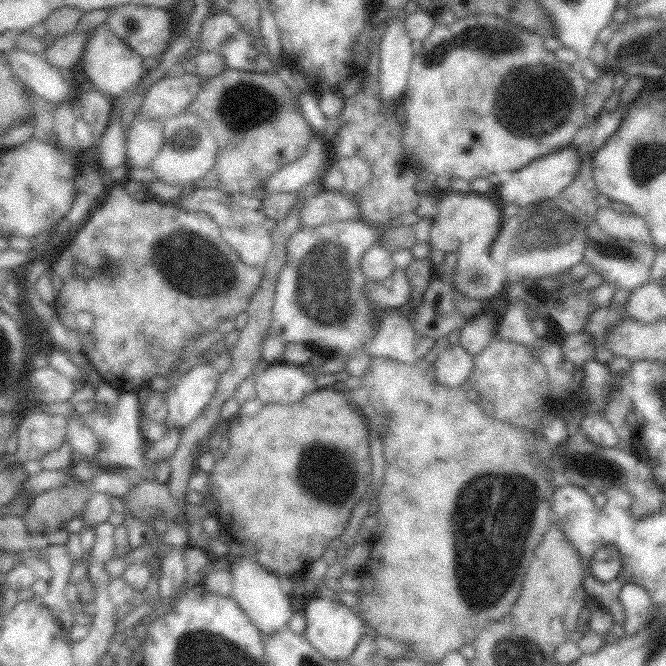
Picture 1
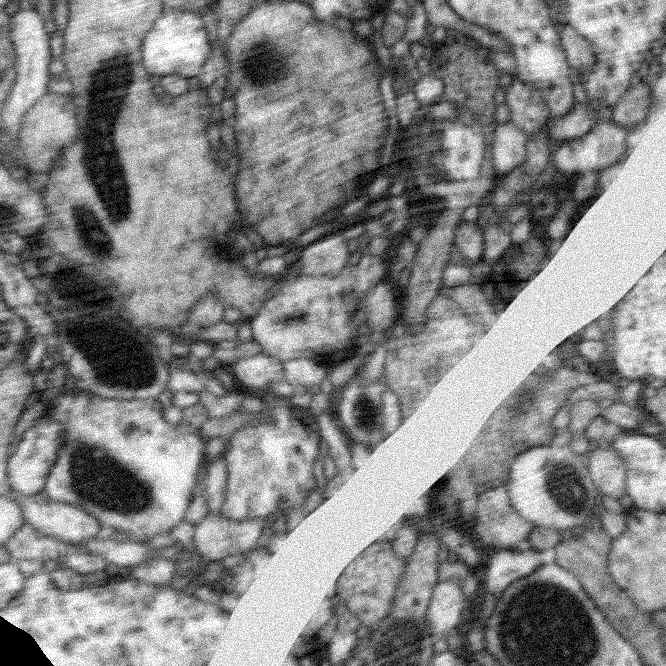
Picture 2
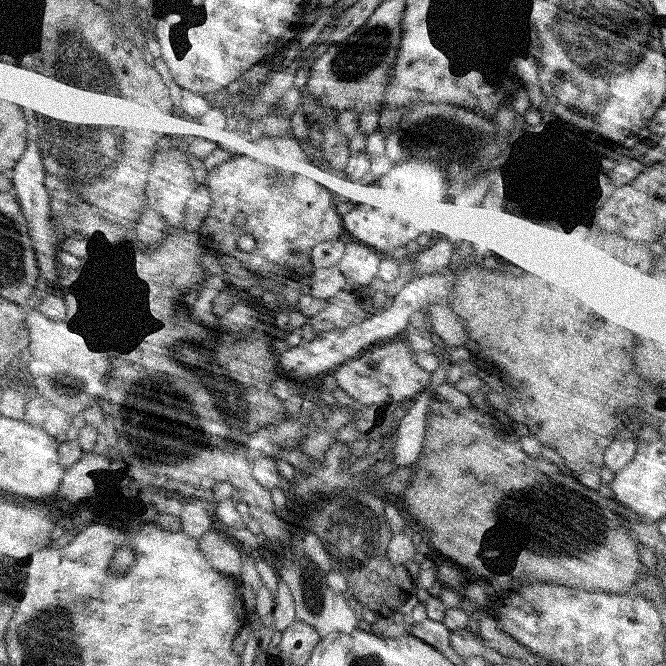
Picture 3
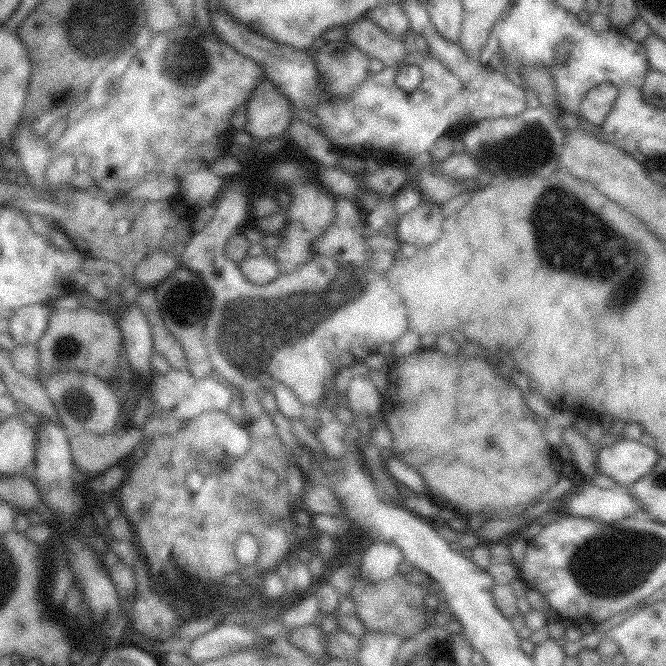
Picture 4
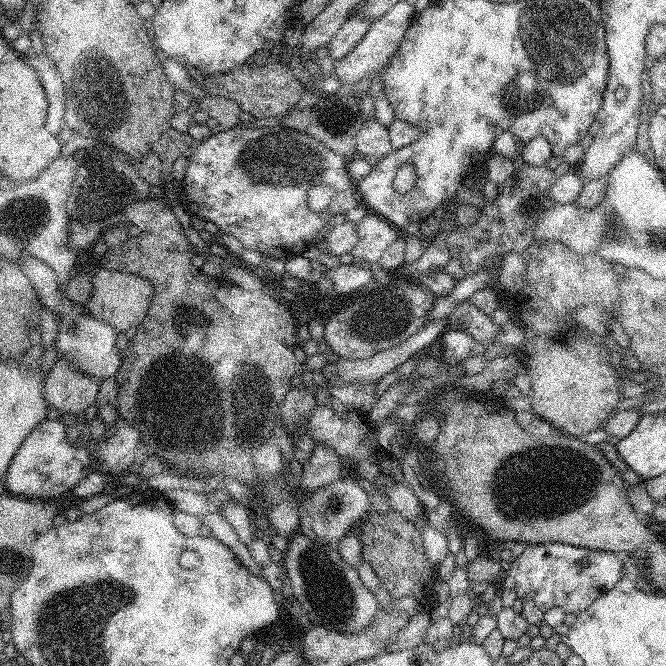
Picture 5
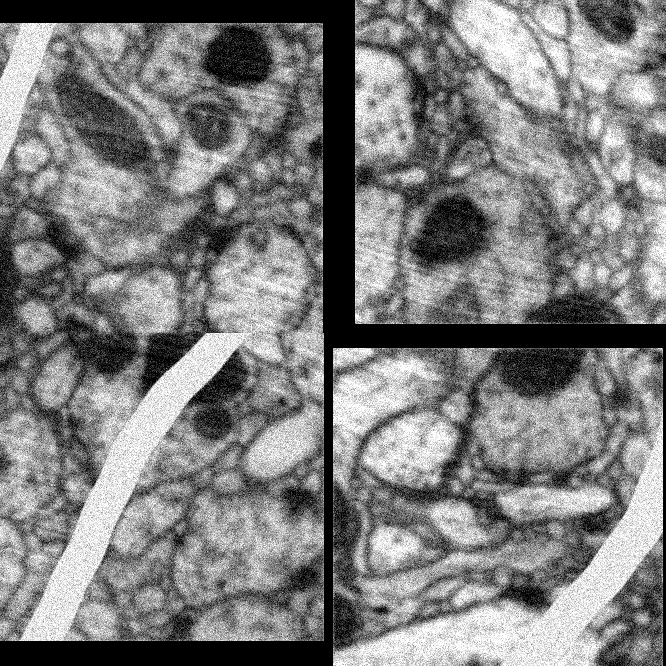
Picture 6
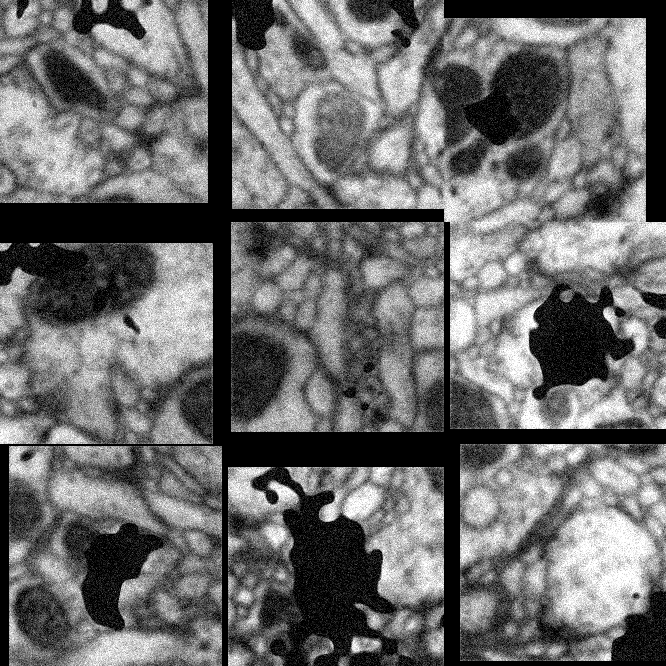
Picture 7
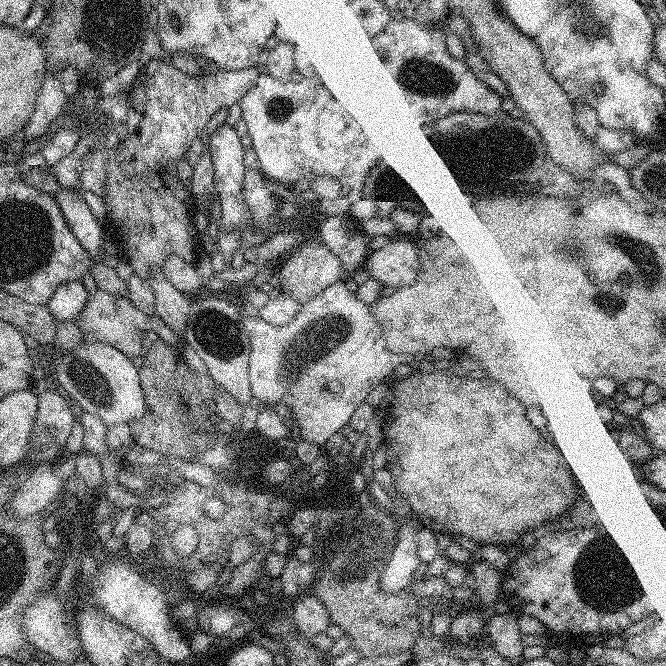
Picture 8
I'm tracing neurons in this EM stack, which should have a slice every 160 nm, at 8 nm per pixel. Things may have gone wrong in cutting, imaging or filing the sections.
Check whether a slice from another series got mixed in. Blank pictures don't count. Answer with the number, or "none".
none

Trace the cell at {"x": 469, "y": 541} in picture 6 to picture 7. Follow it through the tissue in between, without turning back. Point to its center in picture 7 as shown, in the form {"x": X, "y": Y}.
{"x": 90, "y": 497}

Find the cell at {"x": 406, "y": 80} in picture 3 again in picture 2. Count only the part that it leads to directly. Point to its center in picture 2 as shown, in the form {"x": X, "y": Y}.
{"x": 27, "y": 467}

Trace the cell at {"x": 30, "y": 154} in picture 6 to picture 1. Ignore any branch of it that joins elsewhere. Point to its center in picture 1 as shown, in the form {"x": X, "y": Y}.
{"x": 192, "y": 394}

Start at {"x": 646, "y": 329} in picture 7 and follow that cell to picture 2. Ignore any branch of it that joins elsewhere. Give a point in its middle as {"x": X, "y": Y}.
{"x": 508, "y": 563}

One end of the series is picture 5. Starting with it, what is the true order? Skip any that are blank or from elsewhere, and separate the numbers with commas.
5, 3, 2, 8, 4, 1, 7, 6

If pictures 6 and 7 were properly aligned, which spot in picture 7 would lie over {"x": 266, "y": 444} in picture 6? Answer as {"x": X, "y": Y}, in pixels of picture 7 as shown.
{"x": 579, "y": 163}

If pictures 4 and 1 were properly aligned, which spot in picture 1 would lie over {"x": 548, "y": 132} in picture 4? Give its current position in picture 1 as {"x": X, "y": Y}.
{"x": 589, "y": 472}

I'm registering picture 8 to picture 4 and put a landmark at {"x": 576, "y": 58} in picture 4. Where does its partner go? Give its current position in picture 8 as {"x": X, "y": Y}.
{"x": 570, "y": 34}

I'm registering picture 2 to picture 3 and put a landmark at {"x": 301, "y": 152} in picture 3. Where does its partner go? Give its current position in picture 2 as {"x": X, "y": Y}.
{"x": 224, "y": 464}

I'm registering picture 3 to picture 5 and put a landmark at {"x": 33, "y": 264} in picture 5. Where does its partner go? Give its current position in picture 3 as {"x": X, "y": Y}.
{"x": 5, "y": 285}

